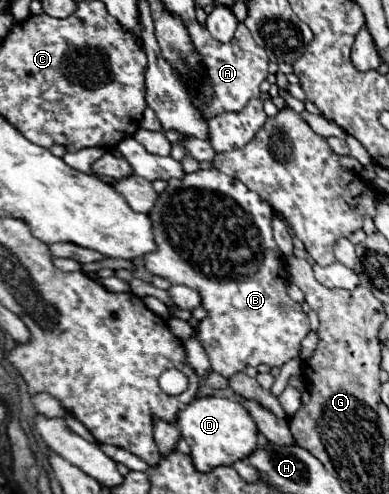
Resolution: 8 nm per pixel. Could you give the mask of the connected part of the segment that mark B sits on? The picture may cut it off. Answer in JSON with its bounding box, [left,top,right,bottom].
[143,167,309,377]

